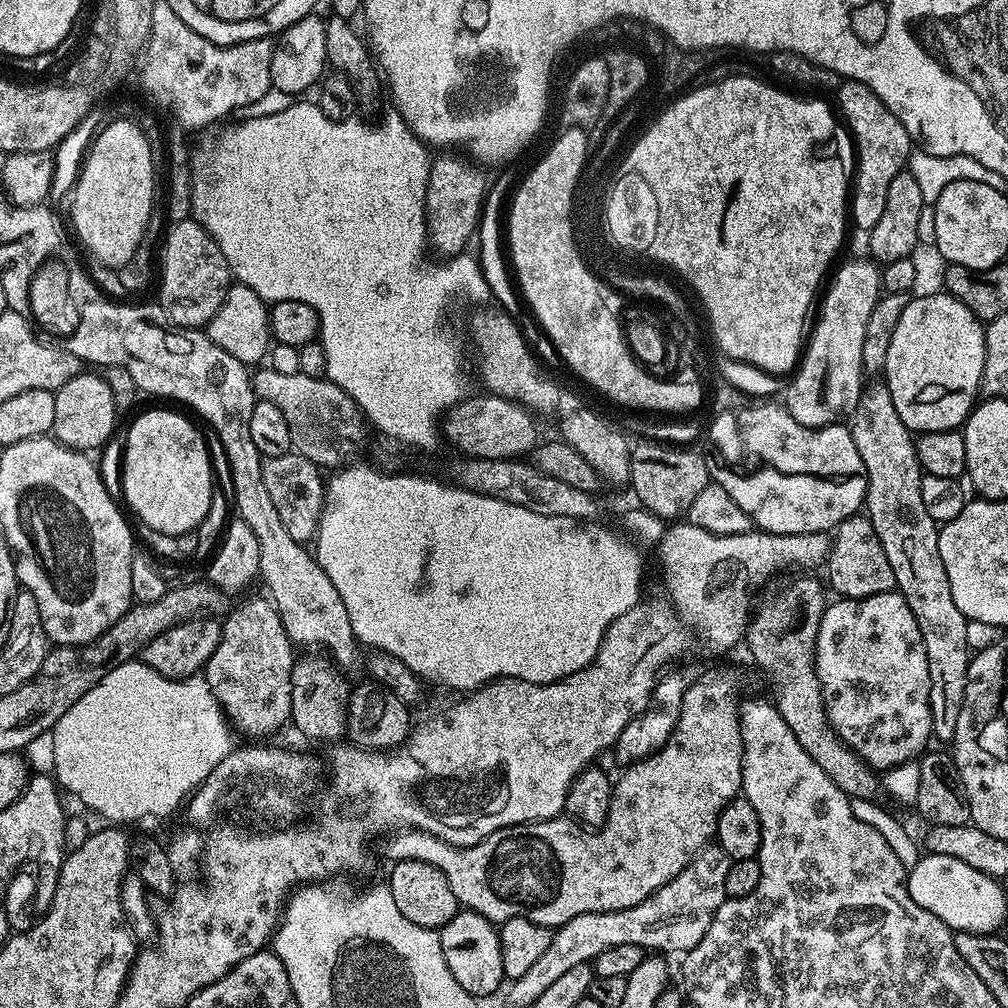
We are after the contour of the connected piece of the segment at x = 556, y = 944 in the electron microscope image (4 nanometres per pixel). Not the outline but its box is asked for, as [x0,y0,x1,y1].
[532,846,733,981]

